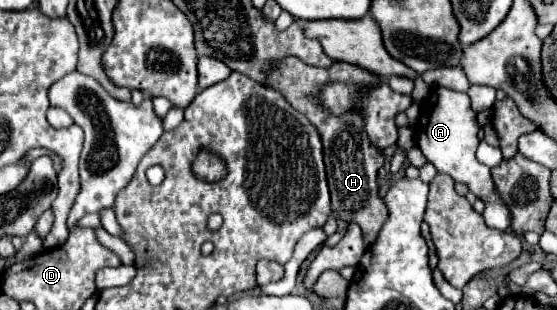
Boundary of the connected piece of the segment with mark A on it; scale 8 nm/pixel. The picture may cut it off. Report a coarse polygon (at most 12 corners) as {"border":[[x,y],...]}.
{"border":[[434,88],[414,132],[438,172],[508,230],[490,168],[474,156],[480,124],[468,94]]}

